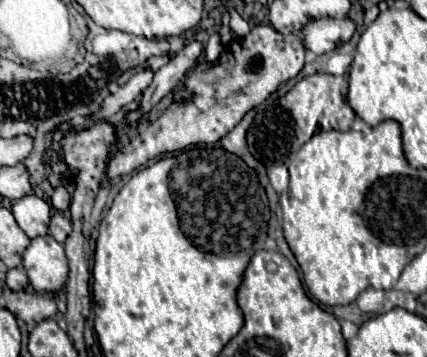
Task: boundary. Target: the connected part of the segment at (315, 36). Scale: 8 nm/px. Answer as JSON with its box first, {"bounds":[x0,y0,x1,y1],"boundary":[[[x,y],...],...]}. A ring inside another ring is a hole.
{"bounds":[301,18,359,54],"boundary":[[[319,18],[303,28],[301,36],[307,50],[325,54],[349,42],[351,36],[357,32],[357,26],[359,24],[351,18]]]}

